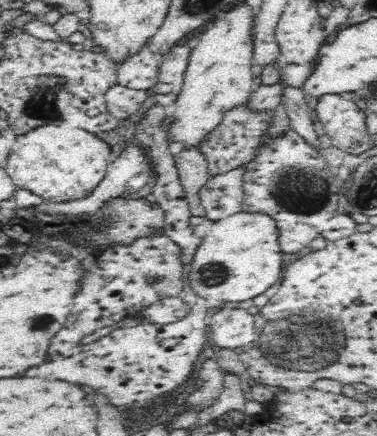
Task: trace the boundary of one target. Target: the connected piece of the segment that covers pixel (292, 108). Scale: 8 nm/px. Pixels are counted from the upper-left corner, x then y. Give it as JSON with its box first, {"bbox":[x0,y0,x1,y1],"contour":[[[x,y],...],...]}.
{"bbox":[281,87,321,151],"contour":[[[284,87],[281,103],[290,119],[291,130],[302,136],[308,145],[321,151],[319,137],[314,129],[313,117],[310,111],[313,105],[302,92],[302,88]]]}

